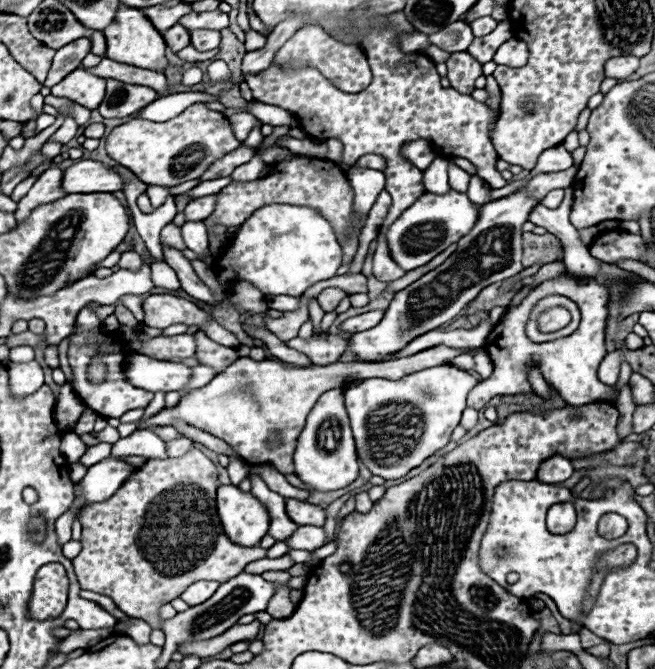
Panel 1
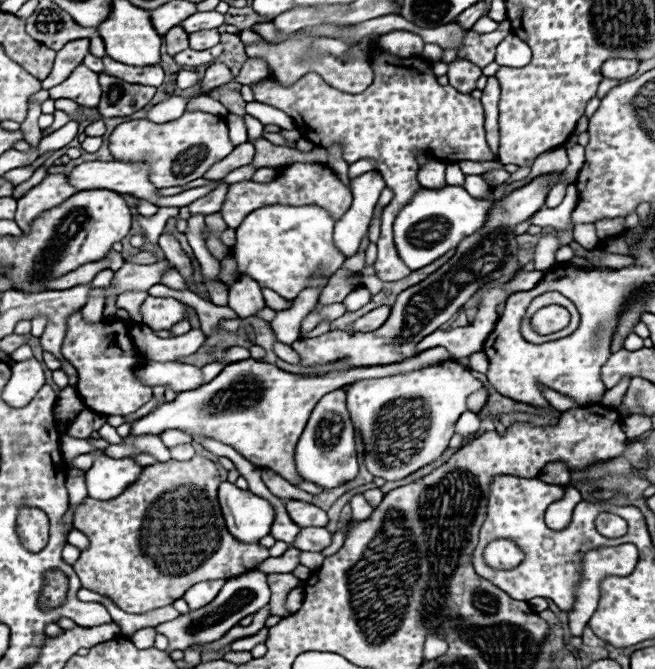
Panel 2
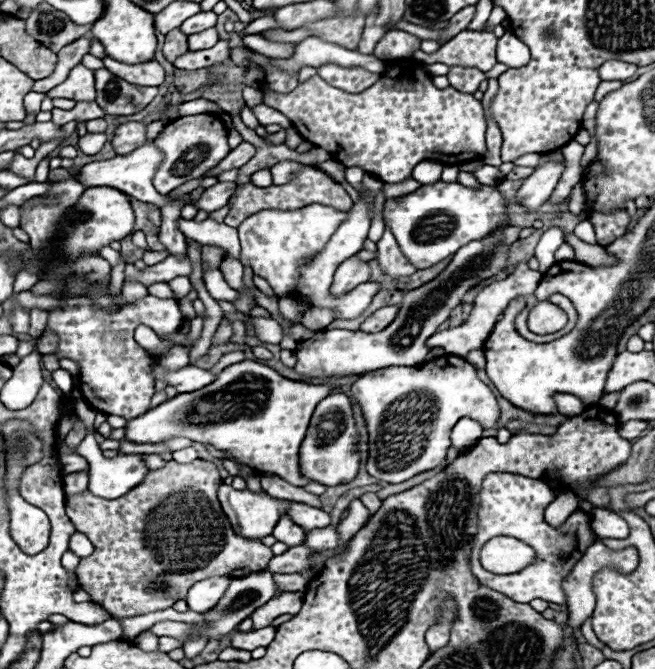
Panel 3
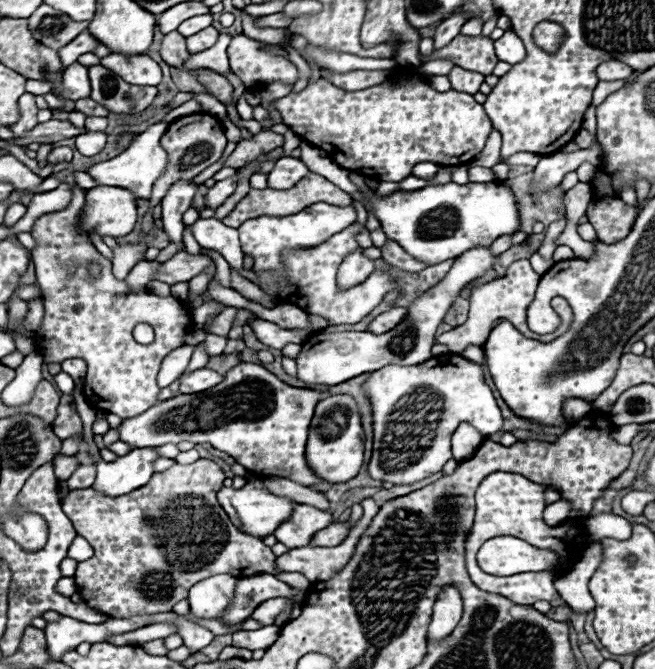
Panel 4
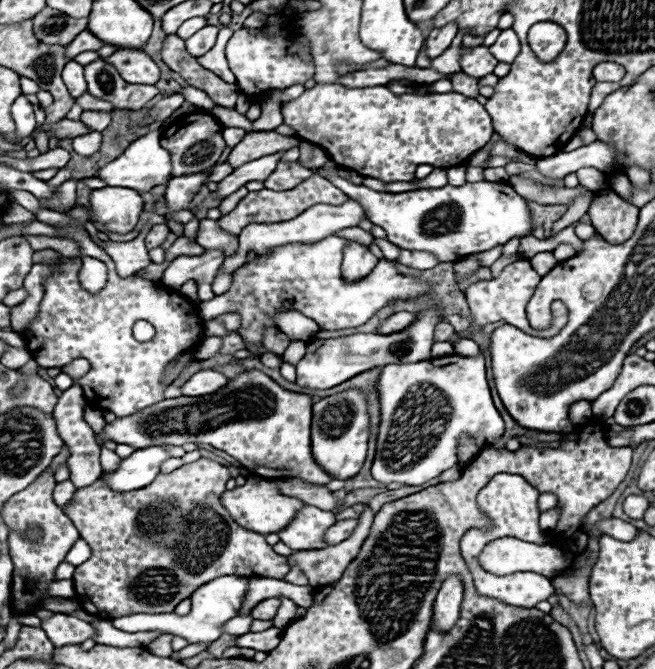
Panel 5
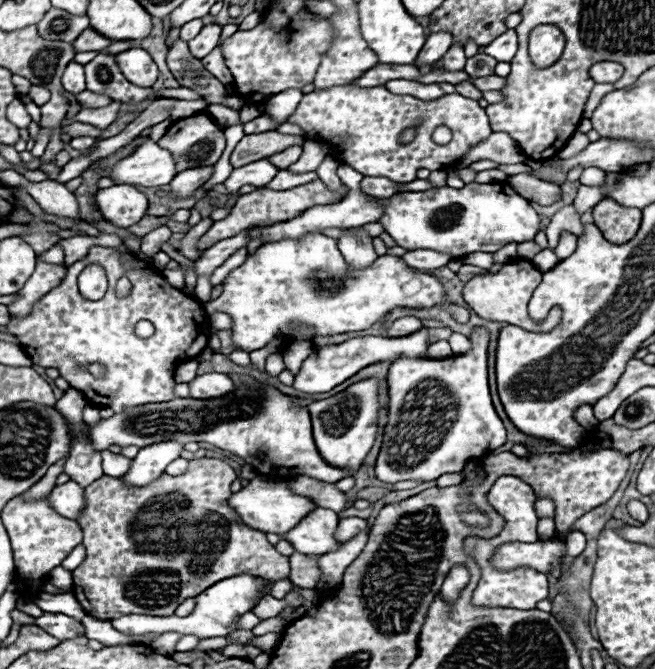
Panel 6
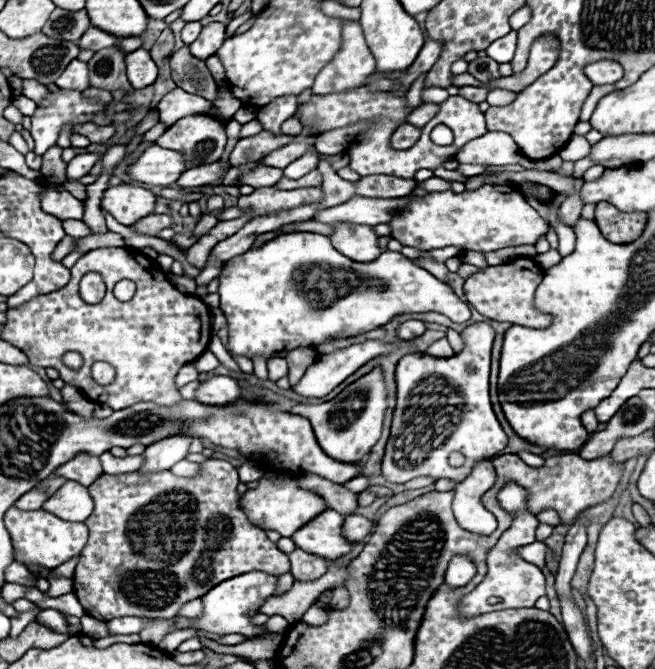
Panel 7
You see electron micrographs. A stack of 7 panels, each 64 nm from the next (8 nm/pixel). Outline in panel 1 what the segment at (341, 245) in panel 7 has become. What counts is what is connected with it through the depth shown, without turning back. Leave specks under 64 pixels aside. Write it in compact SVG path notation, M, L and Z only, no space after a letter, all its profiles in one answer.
M326 288L326 290L322 290L320 294L318 294L318 304L320 304L320 308L324 310L324 312L332 312L338 304L340 304L340 300L346 296L346 292L344 290L340 290L340 288Z

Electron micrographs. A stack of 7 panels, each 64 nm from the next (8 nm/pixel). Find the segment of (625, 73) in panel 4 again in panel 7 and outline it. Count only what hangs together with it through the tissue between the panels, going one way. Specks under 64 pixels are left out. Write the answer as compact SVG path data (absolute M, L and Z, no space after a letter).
M598 60L584 68L586 76L592 80L594 86L602 84L616 84L622 78L622 66L616 60Z

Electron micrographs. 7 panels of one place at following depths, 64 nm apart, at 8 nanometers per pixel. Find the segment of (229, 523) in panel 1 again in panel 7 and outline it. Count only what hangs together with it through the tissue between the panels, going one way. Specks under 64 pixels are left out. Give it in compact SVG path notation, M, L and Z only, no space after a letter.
M266 472L260 480L258 486L252 490L246 490L240 496L240 508L248 516L248 520L262 528L262 530L276 530L280 536L292 536L300 524L306 524L320 512L324 512L328 506L320 496L308 490L300 490L296 484L296 478L286 476L286 472Z

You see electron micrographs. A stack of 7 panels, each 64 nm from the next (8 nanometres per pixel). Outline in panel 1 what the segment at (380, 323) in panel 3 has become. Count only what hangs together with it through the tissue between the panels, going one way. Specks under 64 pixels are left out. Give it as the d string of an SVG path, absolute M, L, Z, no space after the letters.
M374 310L374 312L368 312L368 314L360 314L360 316L352 316L348 320L344 320L338 328L340 332L344 334L356 334L356 332L364 332L364 330L370 330L374 328L384 316L384 310Z

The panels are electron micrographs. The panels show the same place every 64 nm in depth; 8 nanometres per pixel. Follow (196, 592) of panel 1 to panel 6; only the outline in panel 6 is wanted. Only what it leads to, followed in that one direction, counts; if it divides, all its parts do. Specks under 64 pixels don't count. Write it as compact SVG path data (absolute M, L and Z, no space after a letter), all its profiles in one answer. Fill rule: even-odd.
M232 576L232 578L224 578L216 584L212 584L210 588L206 588L204 592L200 592L194 600L196 600L196 608L190 616L178 617L172 616L148 616L148 614L128 614L128 616L120 616L114 620L114 628L124 632L124 634L148 634L148 632L178 632L182 636L198 636L202 638L218 638L218 636L226 636L228 632L232 632L234 622L244 614L250 612L256 606L256 592L264 586L264 578L258 576ZM50 614L36 618L36 624L44 628L50 636L58 638L60 642L72 640L73 638L85 636L85 628L79 620L64 616L64 614Z

